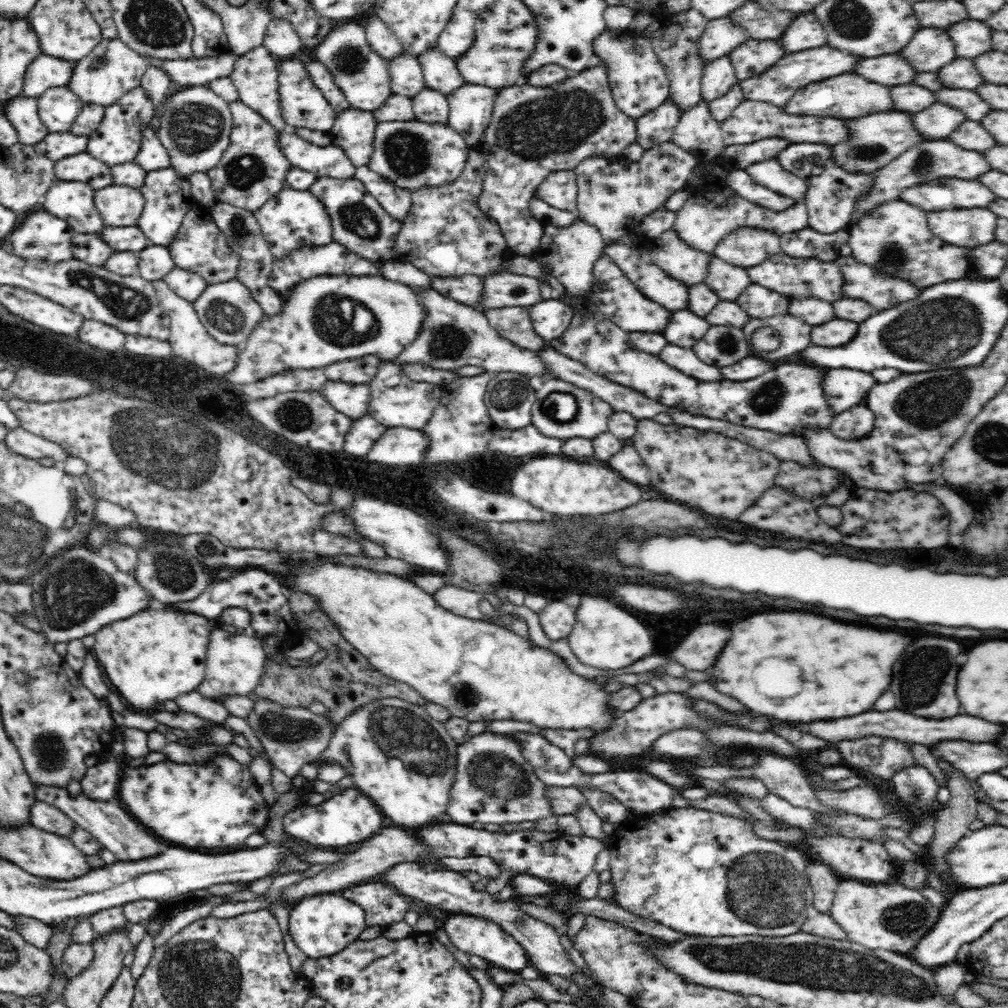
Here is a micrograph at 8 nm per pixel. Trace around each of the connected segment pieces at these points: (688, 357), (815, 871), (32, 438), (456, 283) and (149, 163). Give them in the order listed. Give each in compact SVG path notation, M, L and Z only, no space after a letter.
M668 343L658 356L672 368L678 368L700 382L718 382L724 378L720 368L700 360L693 349Z
M812 858L807 866L809 884L813 888L813 905L814 911L828 913L835 897L837 884L836 874L833 869Z
M22 427L9 430L9 435L4 443L16 454L32 459L52 458L57 465L63 465L69 456L68 452L64 451L64 447L46 440L46 438L36 436Z
M476 275L432 276L432 288L440 294L467 306L479 308L483 302L484 283L482 283L482 277Z
M150 127L146 128L142 134L140 150L133 162L142 166L147 173L171 166L170 155L166 147L162 145L156 131Z

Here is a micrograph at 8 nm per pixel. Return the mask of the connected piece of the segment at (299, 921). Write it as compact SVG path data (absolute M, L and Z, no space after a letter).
M339 892L304 897L289 910L289 934L309 960L329 957L358 939L367 928L366 913L360 905Z

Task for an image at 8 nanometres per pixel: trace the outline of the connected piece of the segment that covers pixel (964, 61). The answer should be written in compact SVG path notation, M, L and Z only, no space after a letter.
M957 57L950 64L946 64L936 72L942 88L976 90L984 84L973 59Z

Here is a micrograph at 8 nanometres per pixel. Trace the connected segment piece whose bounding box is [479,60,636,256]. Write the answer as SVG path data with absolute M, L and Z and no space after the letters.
M596 60L586 70L579 73L572 73L566 80L562 80L555 87L538 87L531 85L525 81L523 83L516 84L514 86L508 86L500 89L494 102L494 112L492 112L492 120L488 124L487 130L484 132L484 144L482 145L482 151L484 152L484 158L487 163L487 172L483 178L483 192L479 199L479 208L484 211L488 217L494 219L499 228L503 232L504 239L509 254L527 255L532 256L540 249L540 242L543 239L543 233L545 226L541 224L538 219L532 218L532 214L529 212L530 200L532 196L537 194L540 184L552 174L552 172L560 172L560 170L574 170L578 164L582 164L585 158L592 155L604 155L606 157L616 157L622 155L622 152L626 146L632 144L636 140L636 119L624 114L615 103L613 99L612 89L610 81L608 80L608 73L606 70L606 63L602 60Z

